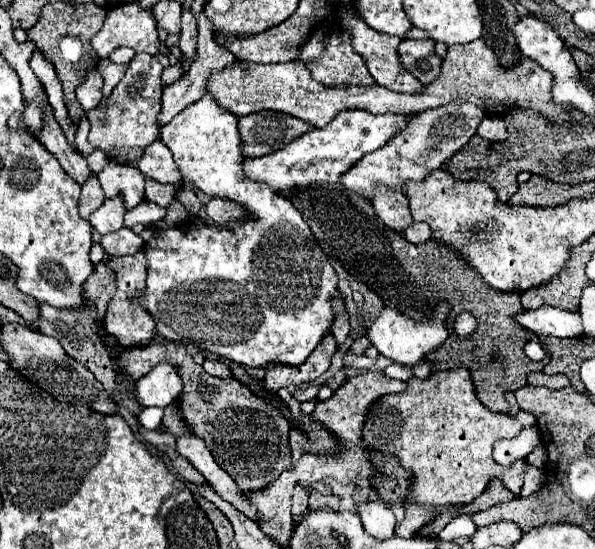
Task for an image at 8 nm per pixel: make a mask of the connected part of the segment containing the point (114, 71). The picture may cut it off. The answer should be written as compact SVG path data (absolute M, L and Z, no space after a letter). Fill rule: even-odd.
M108 58L99 61L96 69L104 79L103 98L101 98L99 106L107 104L107 98L111 96L111 90L120 82L128 67L129 64L117 64Z

